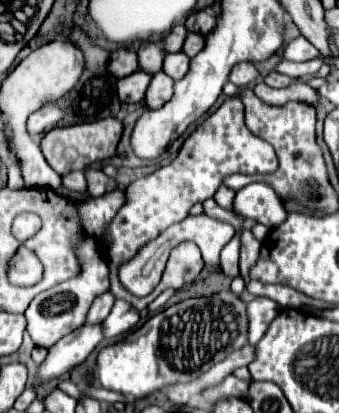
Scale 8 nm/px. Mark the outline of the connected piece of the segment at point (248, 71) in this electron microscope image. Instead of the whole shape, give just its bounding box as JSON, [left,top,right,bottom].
[229,63,259,87]

